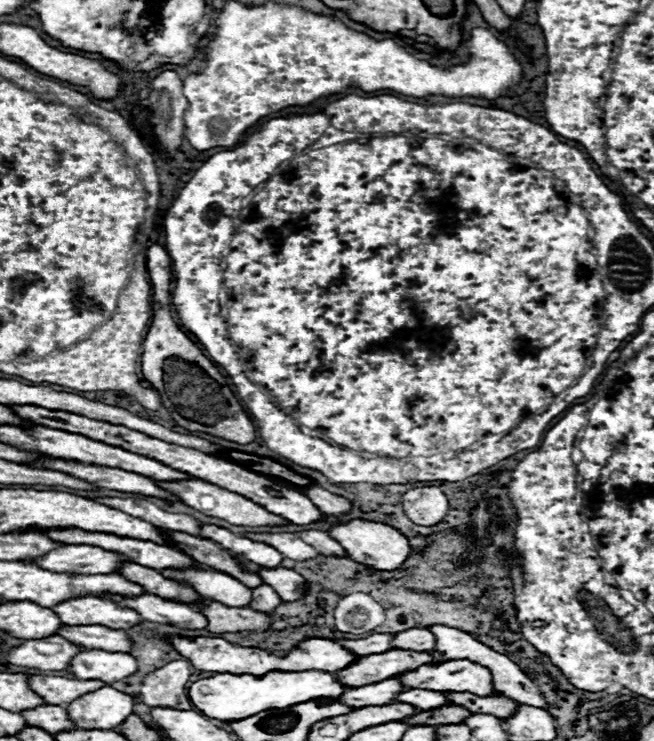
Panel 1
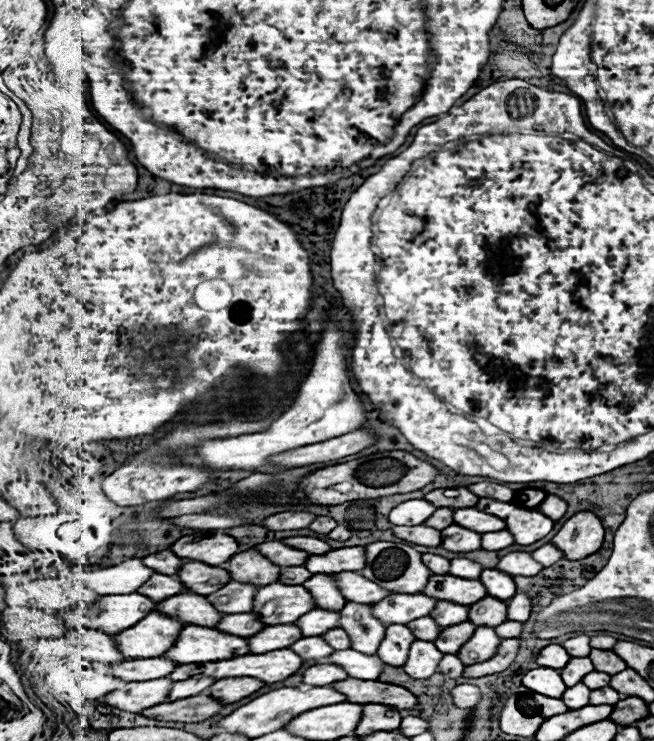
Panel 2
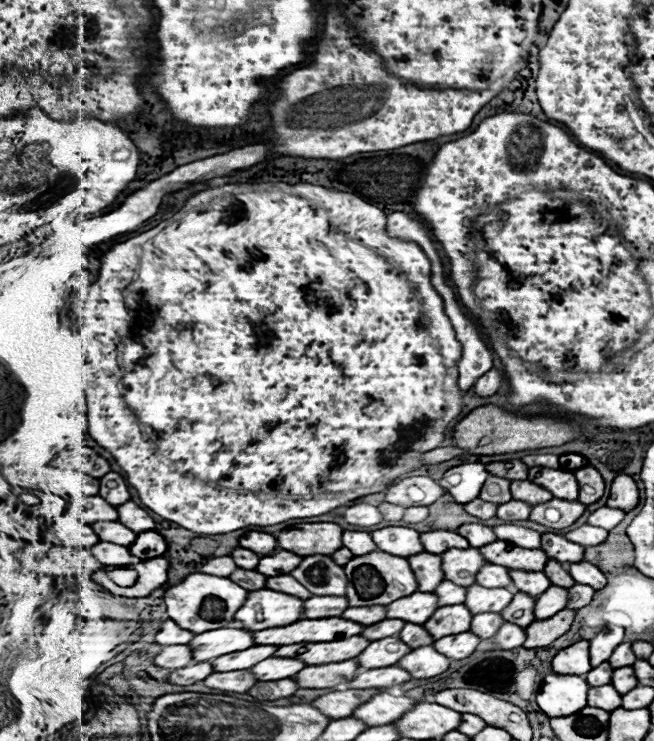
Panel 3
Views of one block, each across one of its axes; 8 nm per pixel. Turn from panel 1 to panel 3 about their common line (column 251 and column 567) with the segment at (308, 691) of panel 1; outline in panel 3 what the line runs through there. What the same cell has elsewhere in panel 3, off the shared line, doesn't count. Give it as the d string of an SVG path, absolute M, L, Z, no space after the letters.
M550 674L544 678L536 702L540 710L550 718L570 716L574 712L580 712L586 706L588 688L590 686L582 676Z

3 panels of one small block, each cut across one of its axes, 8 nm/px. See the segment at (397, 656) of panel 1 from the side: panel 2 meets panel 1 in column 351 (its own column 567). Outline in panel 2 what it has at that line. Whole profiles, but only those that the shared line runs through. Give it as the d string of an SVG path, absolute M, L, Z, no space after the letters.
M584 658L584 660L570 660L564 668L562 668L562 680L564 680L564 684L568 684L568 686L572 686L572 684L578 684L578 682L582 682L582 678L586 676L586 674L590 674L594 670L594 664L588 660L588 658Z

